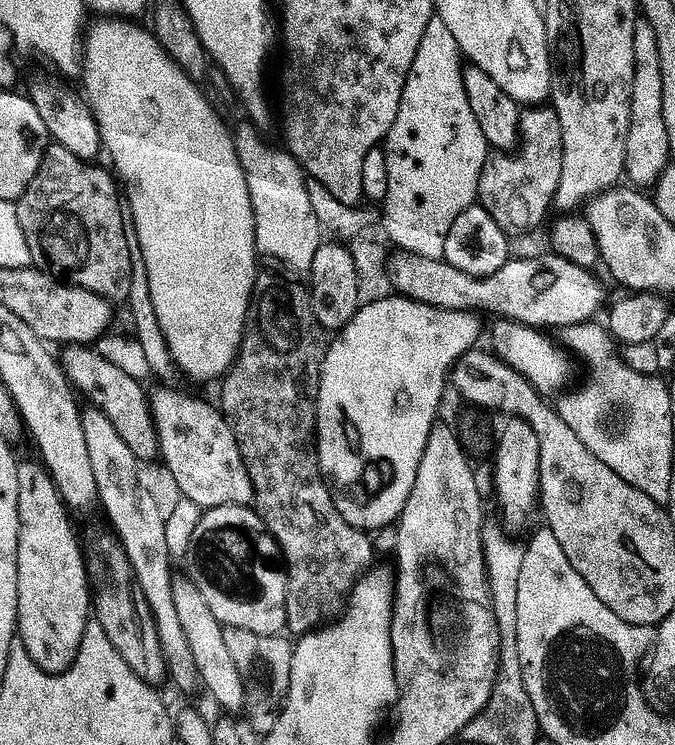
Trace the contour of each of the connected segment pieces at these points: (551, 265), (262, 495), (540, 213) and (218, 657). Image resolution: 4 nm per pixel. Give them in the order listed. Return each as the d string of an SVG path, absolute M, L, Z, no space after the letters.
M401 252L389 259L387 270L393 291L408 300L448 311L486 310L537 330L559 330L589 322L598 316L604 300L604 290L589 269L575 266L553 252L538 258L511 259L502 270L486 277L470 276L445 260Z
M261 271L256 277L254 304L257 309L260 307L260 320L253 319L251 321L250 331L247 335L248 348L256 348L256 352L248 352L248 356L237 356L235 364L232 365L231 372L223 377L222 385L224 384L224 389L220 392L218 404L224 413L225 420L227 420L229 426L234 430L234 438L238 442L240 453L246 462L246 470L250 474L250 482L252 483L254 507L264 520L264 525L268 527L268 533L276 539L280 547L282 559L286 565L288 574L287 631L293 637L299 638L333 623L337 618L344 615L344 610L347 608L348 601L352 598L352 592L356 588L357 580L373 567L373 537L369 533L360 531L359 528L350 526L350 522L346 522L346 518L342 518L342 514L336 505L336 499L332 496L331 487L324 473L320 470L320 449L316 438L316 401L320 398L320 375L322 374L324 355L328 353L330 340L324 331L324 327L318 321L312 324L314 306L312 305L311 291L305 285L303 288L298 281L287 280L286 277L279 276L276 272Z
M528 106L520 114L520 138L518 151L515 154L489 155L486 166L478 182L478 204L502 226L502 230L510 238L524 236L532 232L548 216L548 211L553 211L558 186L562 182L562 126L558 122L558 112L551 106Z
M187 578L173 579L173 600L175 609L178 610L179 621L182 622L182 630L190 644L191 653L197 672L200 675L200 683L221 704L223 711L228 714L240 714L244 711L244 683L242 674L238 674L238 666L234 666L234 658L230 650L226 650L226 638L224 637L224 625L210 614L210 606L206 606L206 598L202 598L202 590L194 586Z

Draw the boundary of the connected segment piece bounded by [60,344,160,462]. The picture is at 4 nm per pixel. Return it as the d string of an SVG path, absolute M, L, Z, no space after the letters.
M71 345L63 349L60 356L61 367L75 389L80 389L89 396L91 405L102 411L112 422L116 432L128 444L130 450L140 462L159 457L160 443L157 430L153 425L151 401L145 385L123 372L121 368L108 362L93 347Z

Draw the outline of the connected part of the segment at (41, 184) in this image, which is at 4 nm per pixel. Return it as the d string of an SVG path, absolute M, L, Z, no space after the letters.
M49 143L44 151L42 166L38 166L38 174L34 174L34 182L30 182L26 194L15 201L16 213L22 226L22 234L26 234L26 246L30 246L32 263L36 268L58 281L92 291L102 299L124 302L130 294L134 249L126 238L129 225L126 223L126 208L122 203L121 189L113 173L107 167L104 169L99 166L96 162L83 161L60 144Z

